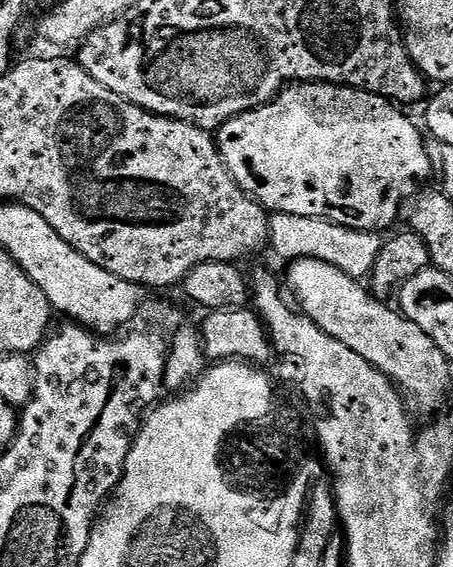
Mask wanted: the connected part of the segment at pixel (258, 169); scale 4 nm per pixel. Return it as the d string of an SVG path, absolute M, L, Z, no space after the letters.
M297 83L284 86L273 102L247 111L244 115L238 115L229 120L228 123L224 123L222 127L218 128L217 142L221 157L233 177L233 181L237 181L237 185L241 185L241 189L245 189L247 195L254 197L268 213L324 219L337 224L338 227L348 227L354 231L383 233L386 227L391 227L398 221L399 210L402 209L403 202L406 199L408 201L414 200L424 190L423 182L430 175L432 178L433 175L428 140L425 138L420 124L418 127L409 116L403 115L403 111L402 106L396 105L384 95L374 95L356 87L341 87L338 83Z

